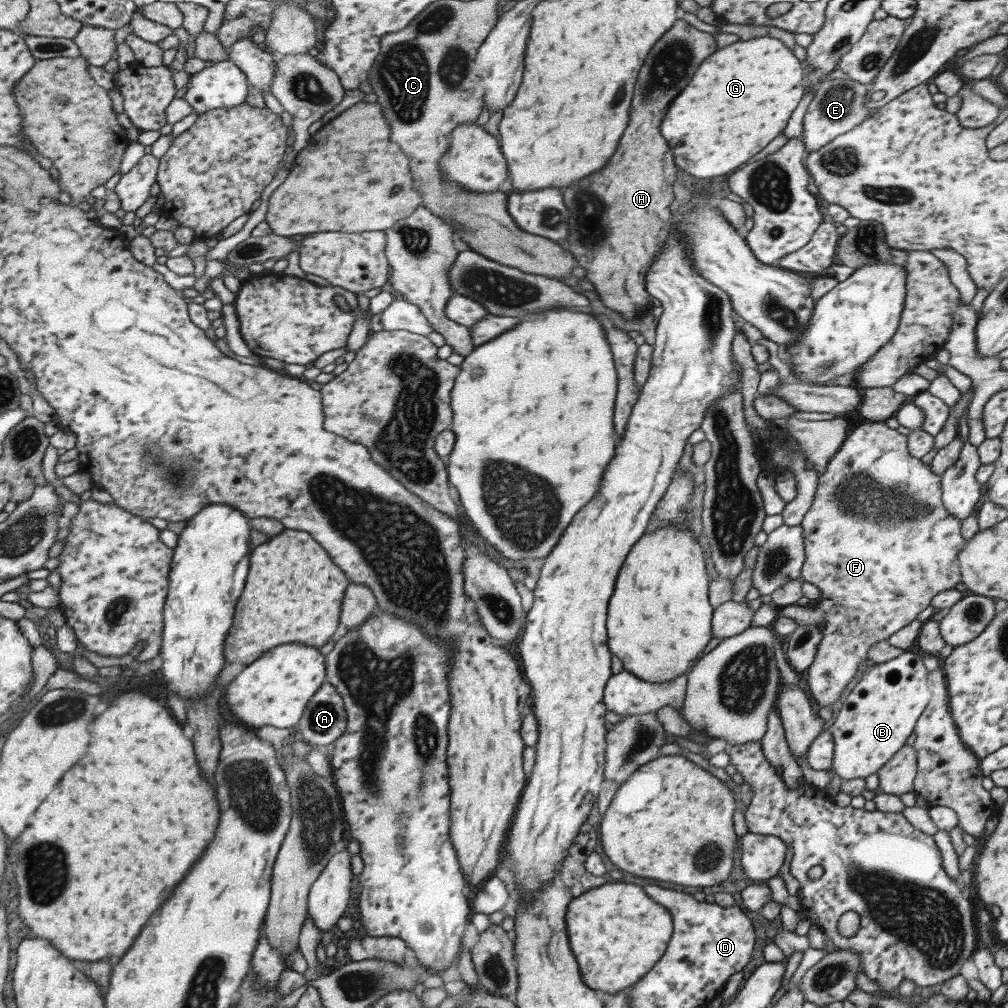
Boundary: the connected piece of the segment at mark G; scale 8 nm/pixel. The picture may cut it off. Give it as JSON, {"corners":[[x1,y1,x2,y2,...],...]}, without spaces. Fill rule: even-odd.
{"corners":[[751,38,733,42,699,64,689,84,671,100,661,122,661,136,667,140,677,168,697,178,713,178,737,170,763,146,767,146,783,128,801,100,803,70,799,60,775,38]]}

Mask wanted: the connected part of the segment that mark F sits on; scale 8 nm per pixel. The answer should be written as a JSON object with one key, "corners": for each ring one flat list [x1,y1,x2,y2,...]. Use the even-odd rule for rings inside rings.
{"corners":[[883,421,863,423,843,439,837,452,827,461,825,472,818,476,813,503,801,519,800,527,803,531,801,537,803,537,804,559,799,578,802,581,810,582,819,589,818,600,822,603,811,612,802,610,800,606,795,604,781,607,779,617,788,617,797,624,815,624,820,627,821,640,817,645,813,662,806,668,805,682,807,682,811,698,818,706,831,707,835,704,835,700,839,700,839,694,843,692,843,688,856,674,859,663,866,658,867,650,871,644,877,644,877,642,889,638,891,634,915,620,921,611,930,606,931,599,938,592,954,588,955,584,960,582,961,573,956,556,963,549,965,541,961,537,960,520,953,518,942,506,940,476,933,475,928,465,921,463,920,459,913,458,906,447,906,436,887,427]]}

